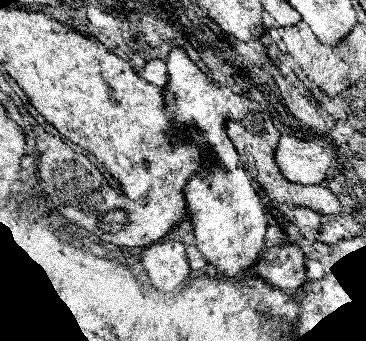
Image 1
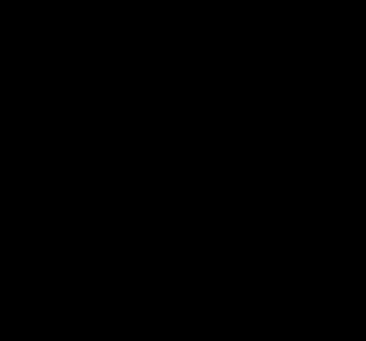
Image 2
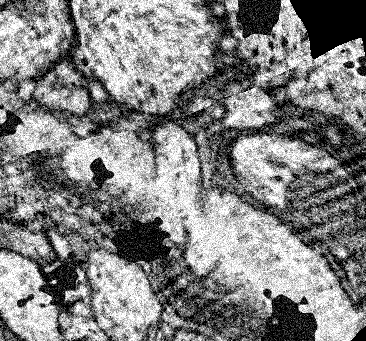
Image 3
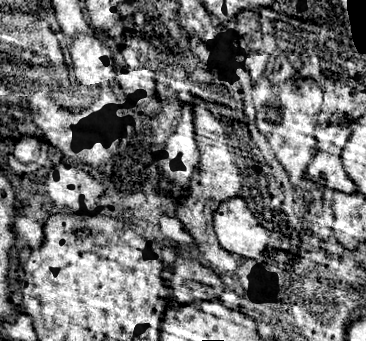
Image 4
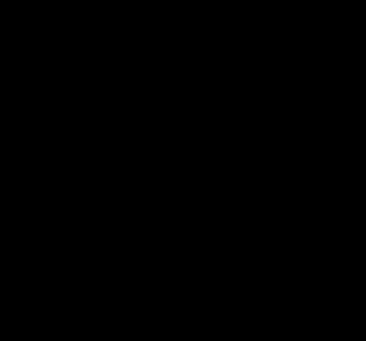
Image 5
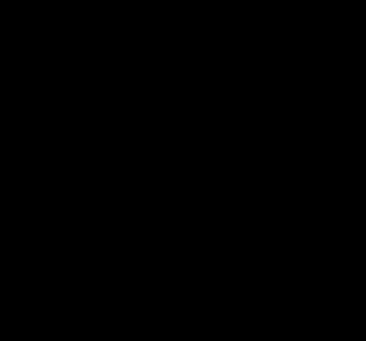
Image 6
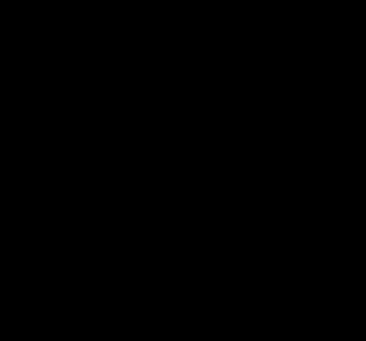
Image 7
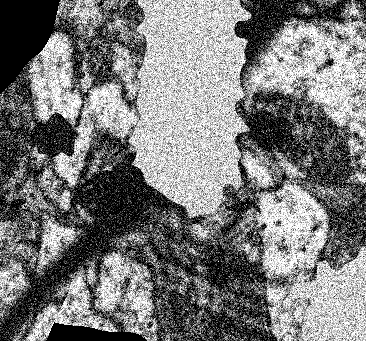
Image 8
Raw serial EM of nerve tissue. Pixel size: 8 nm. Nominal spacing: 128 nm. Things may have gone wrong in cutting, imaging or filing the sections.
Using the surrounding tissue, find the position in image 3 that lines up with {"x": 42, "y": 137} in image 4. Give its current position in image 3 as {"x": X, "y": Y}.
{"x": 327, "y": 153}

